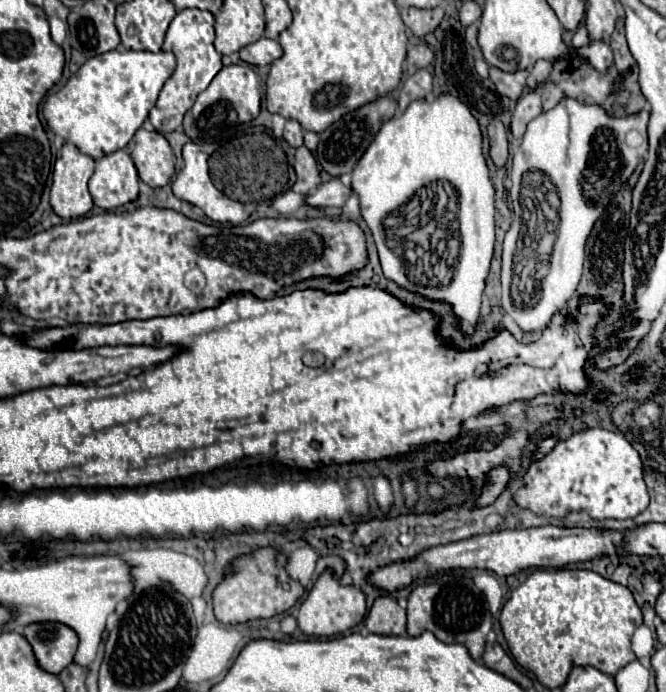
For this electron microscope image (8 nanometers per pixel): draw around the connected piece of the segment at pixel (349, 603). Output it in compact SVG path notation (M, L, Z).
M328 568L318 576L312 590L298 610L298 626L308 636L334 636L356 626L366 614L366 596L356 586L340 584L340 578Z

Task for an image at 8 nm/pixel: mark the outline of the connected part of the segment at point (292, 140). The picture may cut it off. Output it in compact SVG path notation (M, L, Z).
M288 120L286 122L286 128L284 128L284 138L290 146L300 146L302 144L302 136L304 136L304 130L302 126L296 122L296 120Z

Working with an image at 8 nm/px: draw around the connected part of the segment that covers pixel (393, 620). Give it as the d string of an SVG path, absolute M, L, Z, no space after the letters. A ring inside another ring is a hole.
M378 596L366 616L366 628L374 634L396 634L406 632L406 610L390 596Z

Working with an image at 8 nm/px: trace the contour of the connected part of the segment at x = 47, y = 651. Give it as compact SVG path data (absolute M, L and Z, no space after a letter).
M36 622L24 626L24 636L34 648L40 666L52 674L64 670L76 654L76 632L60 622Z

